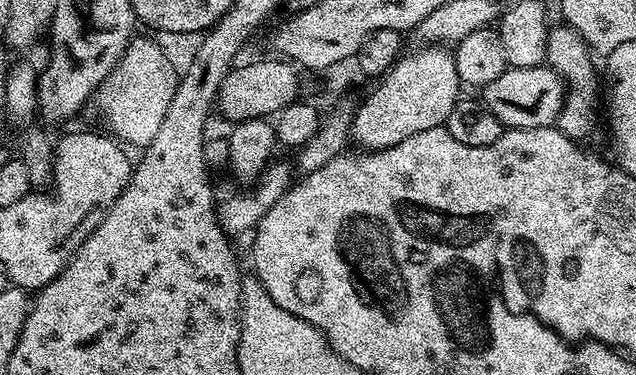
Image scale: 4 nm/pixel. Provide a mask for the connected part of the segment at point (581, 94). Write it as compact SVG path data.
M553 26L548 33L546 45L546 63L564 80L564 104L562 105L555 126L566 137L577 141L588 141L602 123L602 79L596 76L596 63L593 52L579 32L572 26Z

